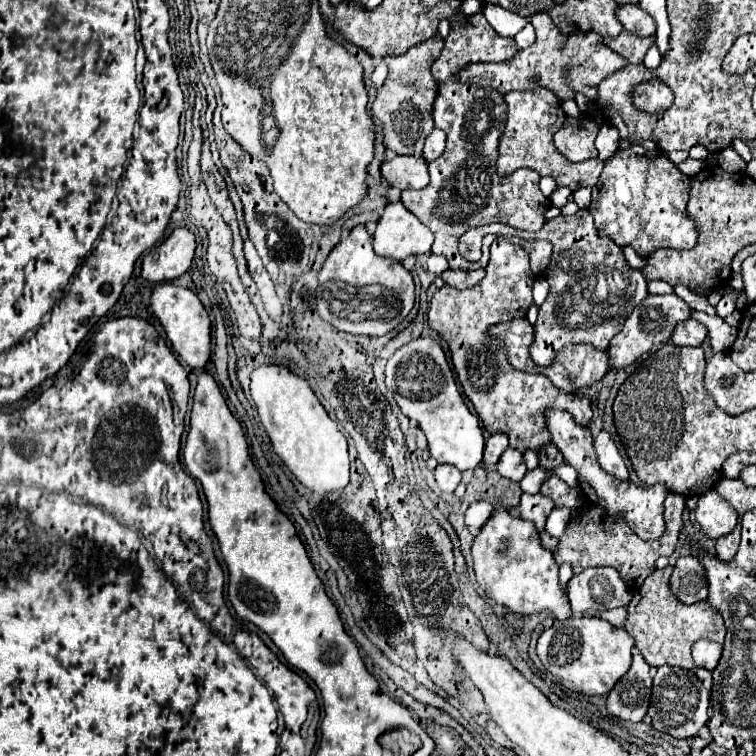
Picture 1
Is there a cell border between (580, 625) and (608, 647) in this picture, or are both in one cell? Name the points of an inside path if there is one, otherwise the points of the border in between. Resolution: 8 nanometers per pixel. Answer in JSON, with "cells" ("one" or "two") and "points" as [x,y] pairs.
{"cells":"one","points":[[594,638]]}

